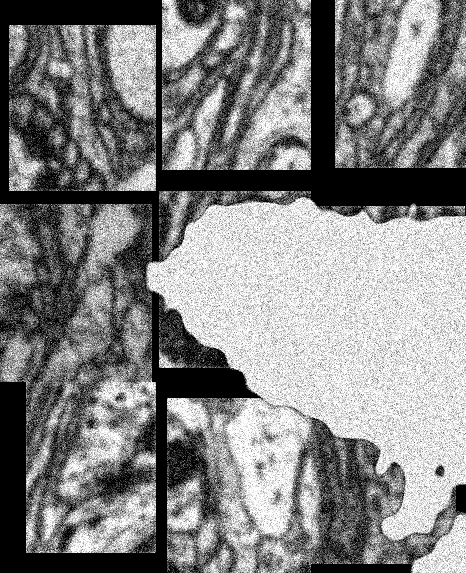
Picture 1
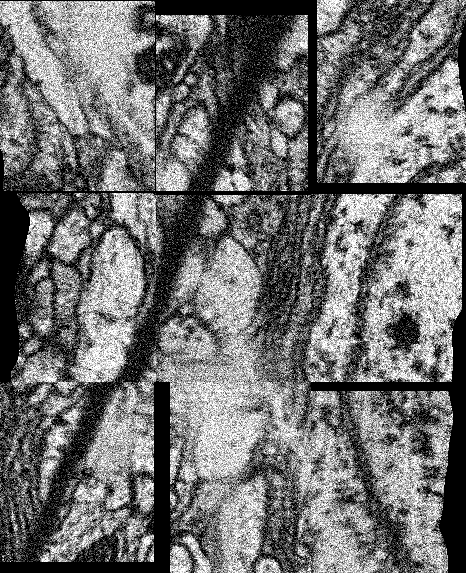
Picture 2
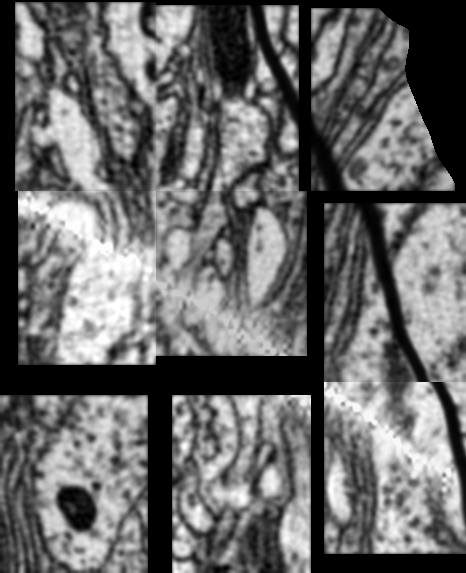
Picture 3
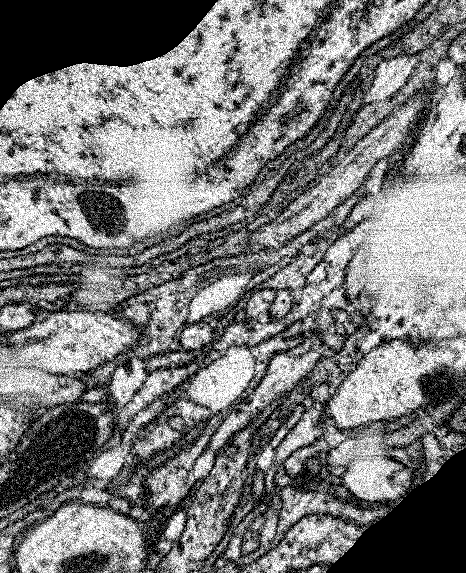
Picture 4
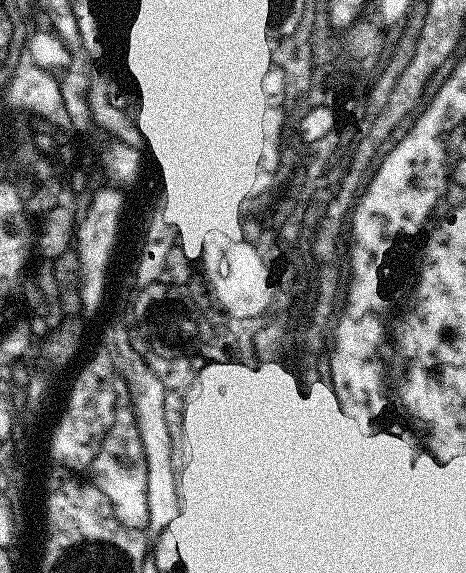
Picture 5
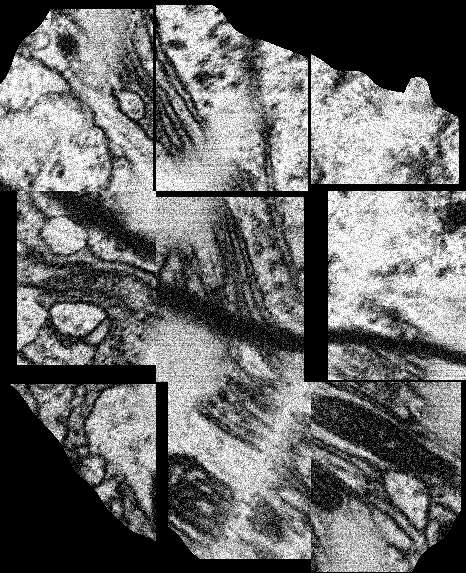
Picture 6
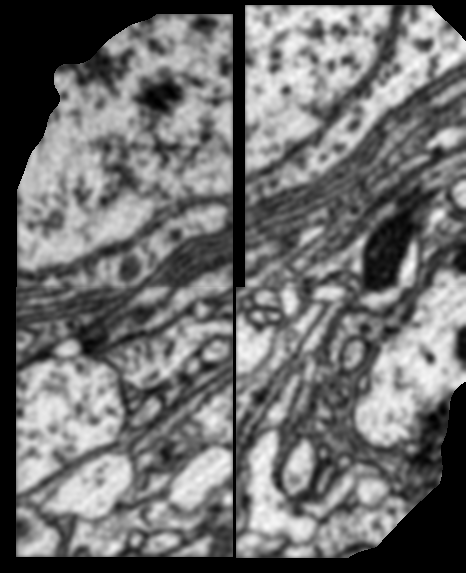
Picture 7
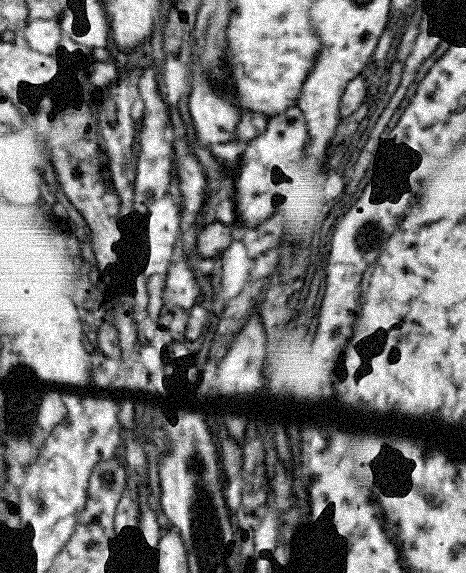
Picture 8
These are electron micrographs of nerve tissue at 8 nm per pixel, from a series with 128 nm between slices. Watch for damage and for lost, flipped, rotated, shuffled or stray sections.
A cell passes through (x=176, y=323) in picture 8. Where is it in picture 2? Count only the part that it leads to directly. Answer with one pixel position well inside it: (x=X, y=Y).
(x=183, y=340)

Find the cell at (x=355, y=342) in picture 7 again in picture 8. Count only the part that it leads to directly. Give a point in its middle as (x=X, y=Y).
(x=108, y=345)

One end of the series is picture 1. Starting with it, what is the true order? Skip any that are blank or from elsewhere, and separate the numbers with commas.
1, 5, 2, 3, 4, 8, 6, 7

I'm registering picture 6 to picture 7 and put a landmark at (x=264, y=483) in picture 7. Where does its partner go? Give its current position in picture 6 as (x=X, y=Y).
(x=46, y=298)

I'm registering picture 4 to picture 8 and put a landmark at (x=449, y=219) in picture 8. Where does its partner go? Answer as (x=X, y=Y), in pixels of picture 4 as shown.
(x=22, y=150)

